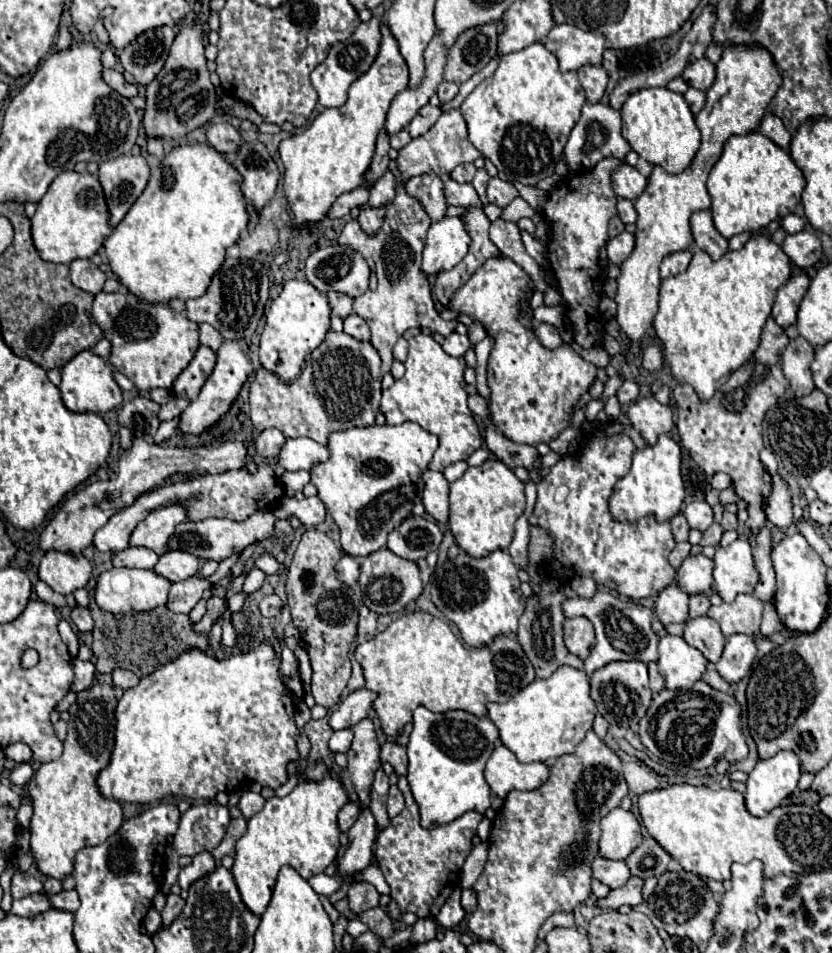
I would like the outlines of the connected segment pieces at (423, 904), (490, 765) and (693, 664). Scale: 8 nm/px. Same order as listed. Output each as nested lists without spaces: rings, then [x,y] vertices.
[[[400,776],[398,788],[404,794],[406,808],[392,818],[390,826],[382,830],[376,838],[376,860],[380,870],[390,884],[390,896],[396,900],[402,912],[414,912],[418,918],[436,918],[452,890],[458,886],[458,874],[466,856],[472,850],[472,838],[476,834],[476,826],[482,820],[478,812],[466,812],[450,824],[436,828],[422,828],[416,802],[412,798],[406,776]]]
[[[498,746],[484,768],[484,778],[498,798],[506,798],[510,790],[536,790],[548,780],[548,774],[546,764],[522,764],[506,746]]]
[[[666,634],[664,638],[660,638],[660,642],[658,642],[658,672],[666,680],[668,690],[692,688],[694,682],[698,682],[702,678],[702,674],[706,672],[706,664],[708,664],[708,660],[704,658],[704,654],[698,648],[690,646],[682,636]]]

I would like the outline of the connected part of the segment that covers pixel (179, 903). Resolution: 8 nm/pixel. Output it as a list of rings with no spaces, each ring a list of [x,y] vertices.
[[[170,894],[164,910],[160,912],[160,916],[162,916],[162,926],[170,926],[170,924],[174,922],[174,918],[182,912],[182,908],[184,908],[184,900],[182,900],[180,896]]]

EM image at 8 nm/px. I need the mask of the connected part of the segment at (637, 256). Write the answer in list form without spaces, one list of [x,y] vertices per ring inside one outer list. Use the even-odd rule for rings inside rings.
[[[726,46],[724,52],[722,52],[722,58],[720,62],[716,64],[716,80],[714,84],[708,88],[706,92],[706,104],[704,108],[698,112],[696,116],[696,126],[702,134],[702,146],[698,150],[698,154],[694,156],[692,164],[680,172],[680,174],[668,174],[664,168],[660,166],[654,166],[650,178],[648,178],[648,186],[646,190],[636,198],[634,202],[634,208],[638,212],[638,220],[636,220],[636,232],[634,232],[634,238],[636,238],[636,246],[634,246],[634,252],[630,254],[628,260],[624,260],[624,264],[620,266],[620,274],[616,278],[618,282],[618,290],[616,290],[616,296],[614,296],[614,302],[618,306],[616,310],[616,322],[622,330],[622,334],[626,334],[628,338],[628,346],[626,346],[626,360],[628,362],[634,362],[642,350],[642,338],[648,330],[648,326],[652,324],[652,318],[654,314],[658,312],[658,288],[660,288],[660,262],[664,256],[672,254],[672,252],[678,252],[678,250],[686,250],[692,246],[692,232],[690,232],[690,216],[698,210],[708,210],[710,208],[710,194],[706,190],[706,178],[712,170],[712,166],[718,162],[720,154],[722,154],[722,148],[726,144],[726,140],[730,136],[736,136],[736,134],[748,134],[748,132],[754,132],[768,108],[768,102],[772,100],[772,96],[776,94],[776,90],[780,88],[782,84],[782,78],[776,70],[776,64],[772,60],[772,56],[768,54],[768,50],[760,48],[760,46]]]

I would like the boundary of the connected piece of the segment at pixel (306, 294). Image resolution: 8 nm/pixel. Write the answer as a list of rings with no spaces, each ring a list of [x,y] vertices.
[[[290,280],[284,284],[284,290],[270,304],[270,312],[266,314],[266,326],[260,338],[260,362],[262,366],[276,374],[282,382],[296,380],[306,356],[318,348],[330,330],[330,306],[328,298],[318,292],[310,282]]]

